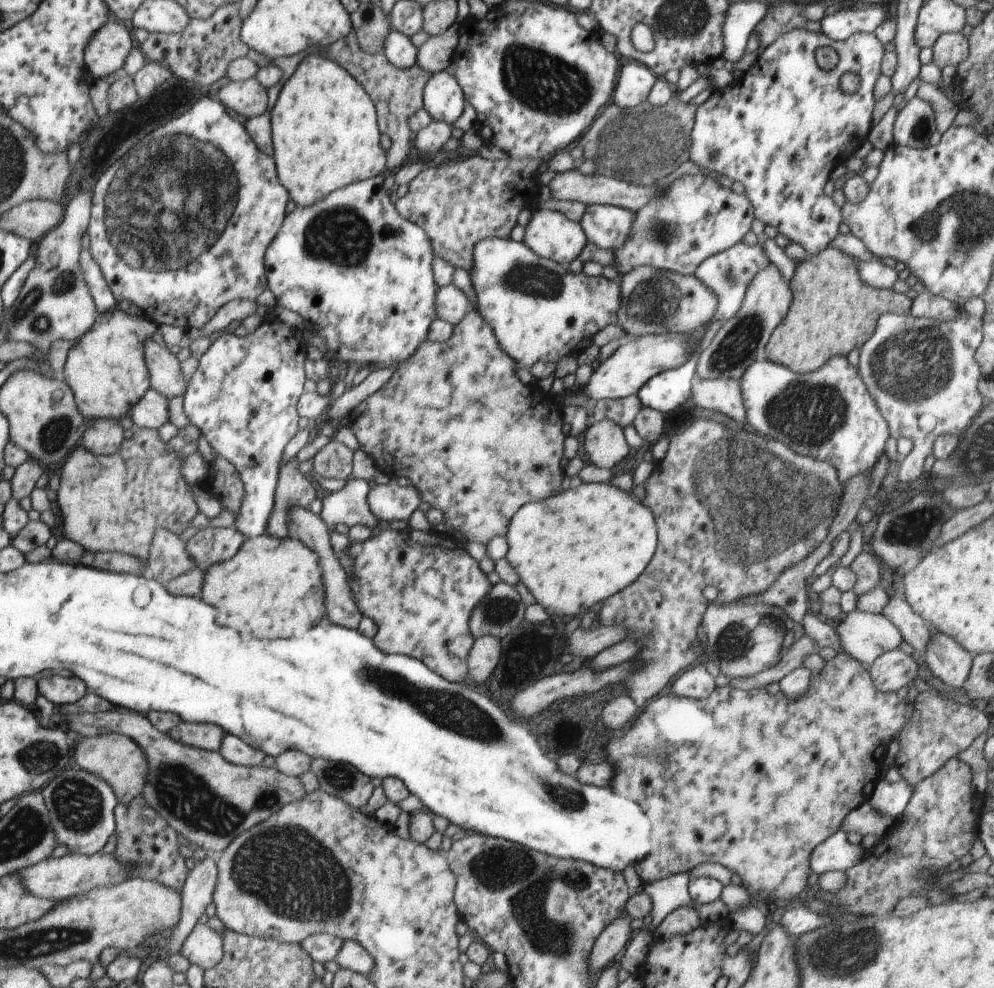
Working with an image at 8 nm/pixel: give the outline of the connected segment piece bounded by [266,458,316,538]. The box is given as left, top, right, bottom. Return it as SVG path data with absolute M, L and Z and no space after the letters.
M292 458L286 466L279 466L278 482L275 492L273 511L270 512L266 533L278 538L288 534L288 514L292 508L302 506L308 509L316 498L311 477L299 471L297 458Z

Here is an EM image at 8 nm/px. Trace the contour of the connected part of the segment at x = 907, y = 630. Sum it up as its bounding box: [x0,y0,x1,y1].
[882,598,932,653]

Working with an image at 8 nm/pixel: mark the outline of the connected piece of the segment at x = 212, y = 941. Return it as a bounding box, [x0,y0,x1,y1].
[178,922,224,971]

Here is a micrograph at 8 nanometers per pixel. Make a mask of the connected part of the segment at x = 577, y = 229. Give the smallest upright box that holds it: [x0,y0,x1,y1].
[524,204,589,266]

